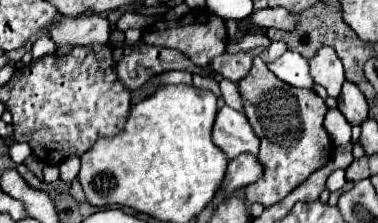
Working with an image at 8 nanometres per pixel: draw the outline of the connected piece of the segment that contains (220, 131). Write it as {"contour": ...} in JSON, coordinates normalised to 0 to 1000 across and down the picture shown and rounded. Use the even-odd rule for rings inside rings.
{"contour":[[[590,475],[574,502],[563,565],[563,646],[579,655],[601,709],[622,709],[643,682],[672,700],[685,686],[685,628],[669,601],[653,520],[606,475]]]}

